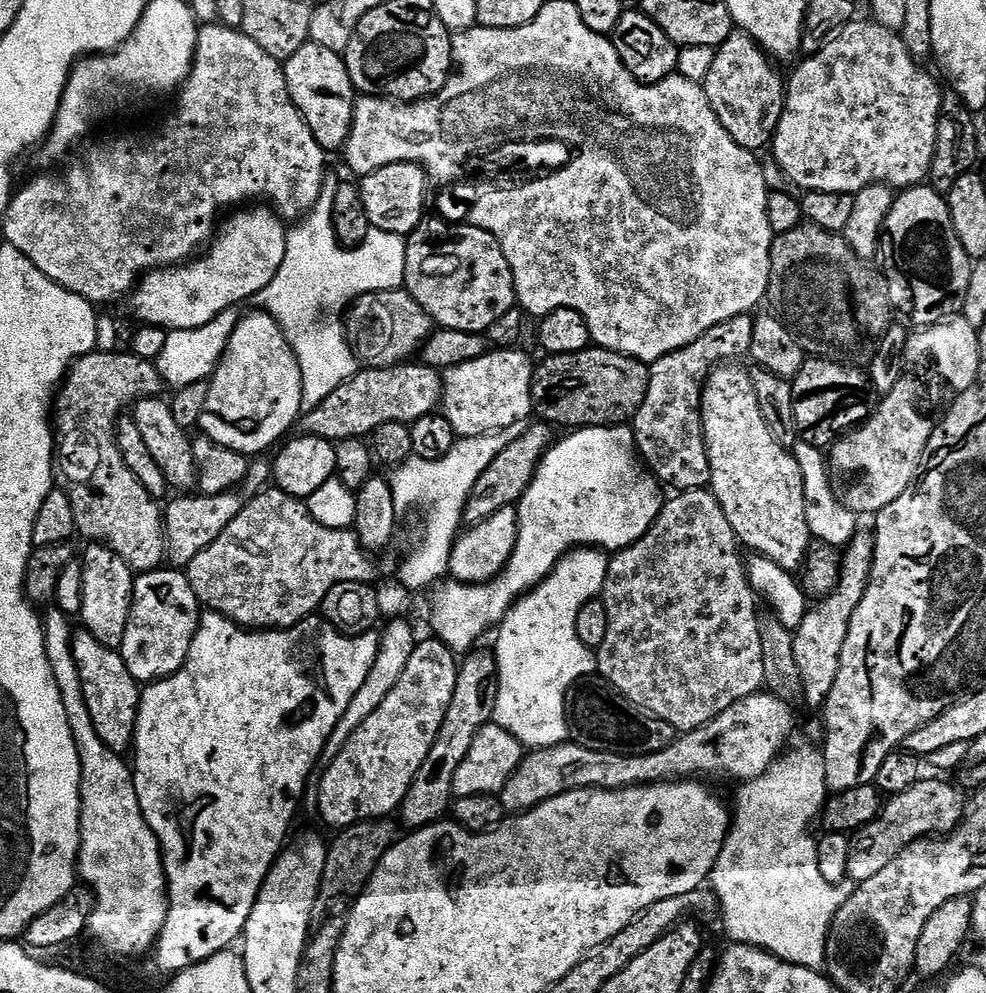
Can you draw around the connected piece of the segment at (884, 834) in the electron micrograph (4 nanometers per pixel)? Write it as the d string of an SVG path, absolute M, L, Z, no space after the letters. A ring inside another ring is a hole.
M922 778L910 790L891 797L881 807L880 814L874 822L860 829L851 837L851 862L848 864L847 879L852 882L869 880L878 874L898 853L905 848L911 848L917 840L939 838L953 832L960 825L966 811L965 805L960 805L960 796L944 780L928 780Z

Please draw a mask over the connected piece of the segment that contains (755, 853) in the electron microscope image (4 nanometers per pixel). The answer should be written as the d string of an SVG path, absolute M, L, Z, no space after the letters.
M816 746L805 747L806 748L789 747L787 751L776 757L775 762L770 765L757 780L747 781L747 783L741 787L744 789L741 790L740 797L736 800L737 812L734 812L734 815L731 817L728 836L724 840L722 850L718 854L718 862L712 868L710 888L711 891L716 893L718 912L722 920L724 916L724 928L728 931L729 937L727 939L729 941L737 944L749 944L754 948L760 948L762 951L774 954L778 959L786 961L787 964L797 964L803 968L815 968L820 970L823 969L826 964L826 957L828 954L828 932L832 929L832 920L835 919L838 910L844 904L846 892L841 885L826 882L824 870L820 862L817 837L815 835L812 837L811 834L808 833L808 827L810 827L815 820L817 823L818 817L823 813L824 805L827 804L830 799L830 789L828 786L828 779L826 778L823 751Z

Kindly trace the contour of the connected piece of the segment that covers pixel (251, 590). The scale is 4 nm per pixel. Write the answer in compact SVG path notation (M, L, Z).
M272 486L245 503L242 514L238 514L238 518L234 518L234 522L188 564L186 575L207 611L217 612L249 630L283 630L309 619L334 586L342 582L367 584L375 581L376 564L371 559L375 560L361 546L355 531L319 525L309 514L303 499L288 496Z

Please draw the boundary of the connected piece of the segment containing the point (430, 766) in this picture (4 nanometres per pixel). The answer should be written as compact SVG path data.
M473 650L459 661L454 682L454 698L450 698L450 710L446 710L446 718L438 730L438 738L434 746L430 746L430 754L426 754L422 770L414 774L414 782L398 809L398 816L404 819L405 829L429 828L430 825L445 819L454 800L454 770L462 766L462 758L466 758L470 742L474 742L478 730L482 730L482 726L492 720L492 711L496 705L496 653L492 650L480 651Z

